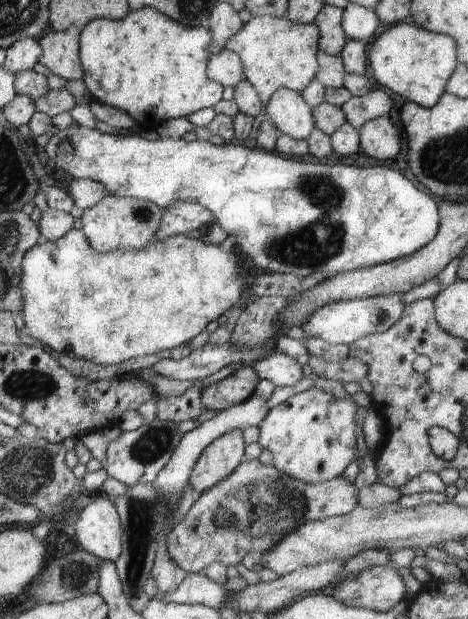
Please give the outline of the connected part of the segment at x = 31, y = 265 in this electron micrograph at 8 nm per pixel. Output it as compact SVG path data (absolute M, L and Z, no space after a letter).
M74 227L58 238L57 240L45 241L27 250L22 258L22 280L18 284L21 294L23 294L23 310L19 313L23 316L27 324L27 334L41 342L54 354L75 355L76 358L84 359L99 365L115 365L139 356L153 355L164 350L172 350L188 343L201 332L206 330L207 325L217 320L221 315L227 314L235 305L244 303L241 299L243 281L247 281L247 272L243 270L242 262L239 262L238 252L223 252L219 245L211 245L185 235L175 235L173 237L155 240L149 245L140 249L120 248L108 253L100 253L90 245L89 239L83 234L81 229Z

